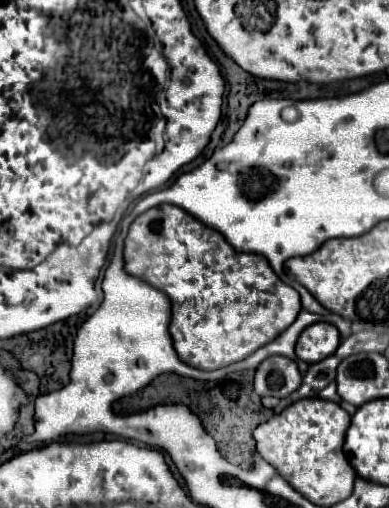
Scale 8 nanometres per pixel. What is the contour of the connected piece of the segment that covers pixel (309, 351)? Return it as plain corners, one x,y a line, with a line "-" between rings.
321,321
321,323
309,325
301,333
295,353
305,363
317,363
317,361
323,361
325,357
333,355
337,351
339,343
341,343
341,337
339,337
337,327

